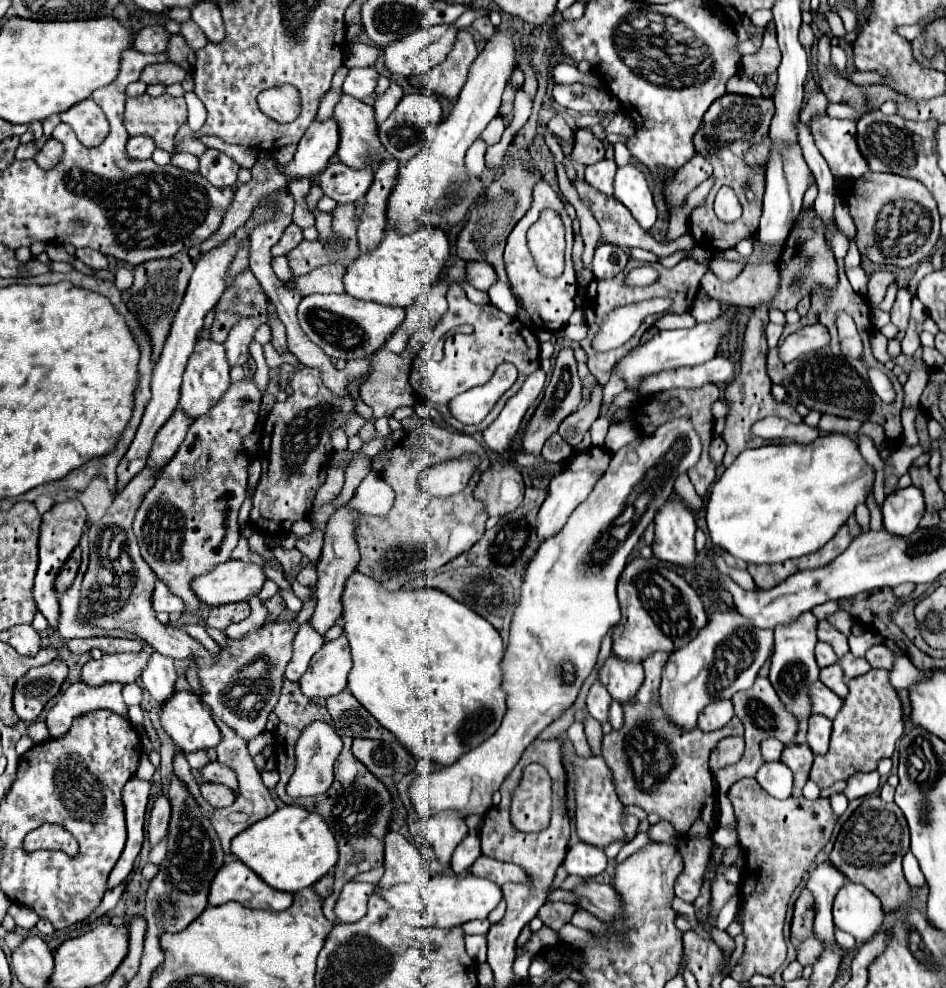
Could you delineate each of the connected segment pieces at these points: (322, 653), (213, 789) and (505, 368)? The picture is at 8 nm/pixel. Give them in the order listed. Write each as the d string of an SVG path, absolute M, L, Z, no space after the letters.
M346 635L336 641L326 641L312 657L308 671L300 679L300 691L310 697L328 699L346 687L346 677L352 669L350 645Z
M202 783L200 785L202 797L212 805L212 807L228 807L234 803L236 795L232 789L218 785L218 783Z
M512 363L498 365L492 379L486 385L464 391L452 399L452 415L460 421L482 421L502 397L506 389L516 381L516 367Z

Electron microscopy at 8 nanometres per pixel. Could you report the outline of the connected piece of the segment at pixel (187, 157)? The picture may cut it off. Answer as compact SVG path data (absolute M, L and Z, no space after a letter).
M176 153L172 155L172 163L184 171L198 171L198 157L190 153Z

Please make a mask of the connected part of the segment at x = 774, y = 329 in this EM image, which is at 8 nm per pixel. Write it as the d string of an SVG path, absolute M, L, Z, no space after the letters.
M768 323L765 329L766 340L769 348L777 347L784 327L774 323Z

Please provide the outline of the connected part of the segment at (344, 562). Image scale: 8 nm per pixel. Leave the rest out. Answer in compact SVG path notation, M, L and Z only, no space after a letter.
M342 507L338 509L330 521L328 521L328 527L326 527L326 537L324 537L324 549L322 549L322 557L320 557L320 563L318 563L318 583L316 583L316 599L318 599L318 605L316 605L316 611L314 615L310 617L310 625L316 633L324 635L340 617L342 617L342 593L344 593L344 583L346 579L356 571L356 565L360 561L360 551L358 551L358 545L356 545L356 537L354 537L354 527L356 527L356 521L360 519L358 513L354 511L348 511L348 507Z

